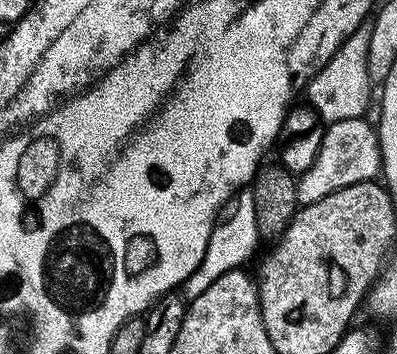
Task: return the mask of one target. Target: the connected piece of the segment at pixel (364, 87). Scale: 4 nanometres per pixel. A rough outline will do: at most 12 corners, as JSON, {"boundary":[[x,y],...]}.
{"boundary":[[371,27],[342,42],[308,81],[325,125],[359,120],[374,91]]}

